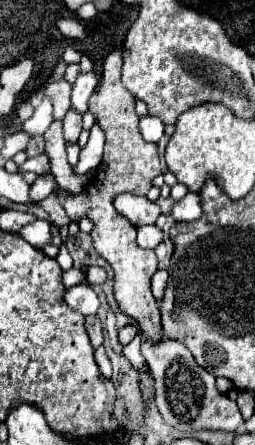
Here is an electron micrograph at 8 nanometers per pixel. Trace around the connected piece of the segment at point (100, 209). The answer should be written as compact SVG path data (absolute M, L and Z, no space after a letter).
M114 50L108 54L104 62L102 82L90 97L88 110L96 116L98 124L102 126L106 134L106 146L104 146L104 158L100 164L98 184L88 184L86 190L76 196L64 190L56 190L56 194L60 196L62 206L66 208L70 220L80 220L82 216L88 216L94 222L92 244L94 244L94 250L114 270L116 304L126 316L136 320L146 340L150 340L152 344L158 344L162 340L162 324L160 324L158 302L150 290L150 278L158 270L158 260L156 260L154 250L144 250L136 244L136 226L116 212L114 198L120 192L146 194L152 188L152 180L158 174L162 174L162 164L158 156L158 146L152 142L146 142L138 130L138 114L134 110L134 96L122 84L122 52L120 50Z

